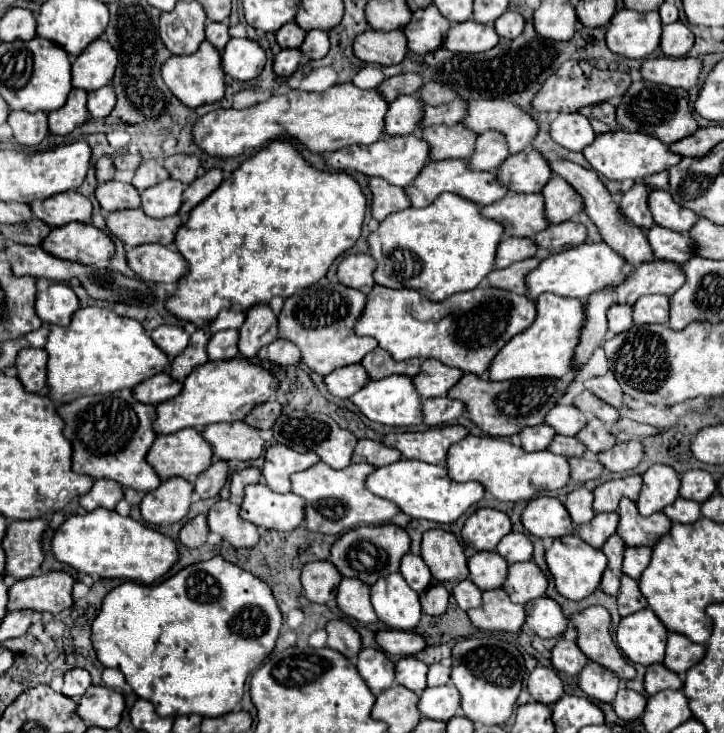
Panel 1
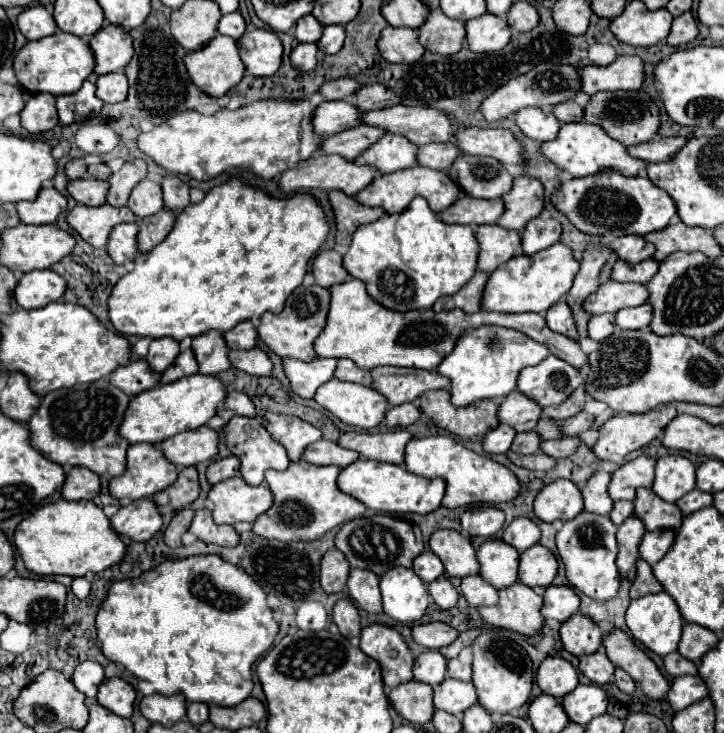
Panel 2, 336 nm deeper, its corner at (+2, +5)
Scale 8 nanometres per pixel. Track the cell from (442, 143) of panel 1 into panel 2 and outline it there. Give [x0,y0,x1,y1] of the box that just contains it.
[358,133,418,173]

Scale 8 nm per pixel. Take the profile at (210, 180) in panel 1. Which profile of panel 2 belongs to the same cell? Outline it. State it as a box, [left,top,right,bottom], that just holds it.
[140,209,178,251]

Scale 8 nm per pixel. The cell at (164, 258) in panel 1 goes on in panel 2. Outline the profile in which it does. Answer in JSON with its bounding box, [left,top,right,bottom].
[106,223,138,265]

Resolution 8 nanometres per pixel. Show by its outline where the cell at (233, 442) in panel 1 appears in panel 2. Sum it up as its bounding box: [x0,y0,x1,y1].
[160,425,220,467]

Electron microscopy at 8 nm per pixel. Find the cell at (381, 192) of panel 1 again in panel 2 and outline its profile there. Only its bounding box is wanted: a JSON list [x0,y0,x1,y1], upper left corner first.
[328,191,386,249]

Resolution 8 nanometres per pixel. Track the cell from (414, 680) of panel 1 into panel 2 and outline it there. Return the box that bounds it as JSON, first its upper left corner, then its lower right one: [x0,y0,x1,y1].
[412,651,446,685]

